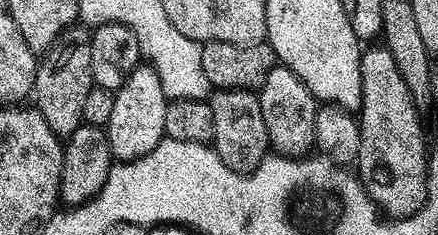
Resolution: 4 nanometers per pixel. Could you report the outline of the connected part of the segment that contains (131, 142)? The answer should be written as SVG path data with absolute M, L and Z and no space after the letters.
M148 64L138 65L127 80L115 91L111 120L103 127L109 147L117 162L133 162L147 156L165 137L163 116L167 116L170 100L165 98L159 76Z

